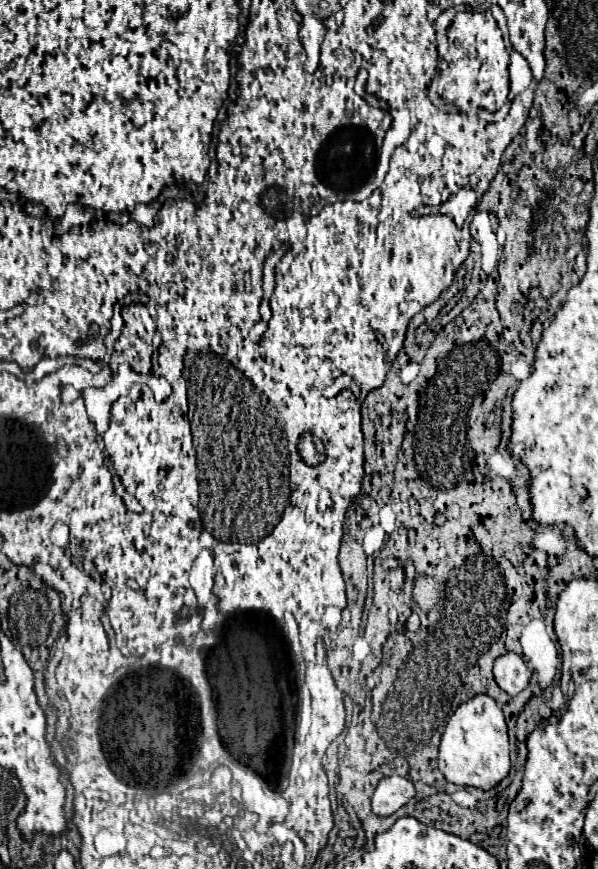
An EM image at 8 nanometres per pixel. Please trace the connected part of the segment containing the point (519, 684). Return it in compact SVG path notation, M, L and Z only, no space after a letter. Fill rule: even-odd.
M513 652L499 656L499 660L495 660L493 674L499 688L505 690L509 696L517 696L521 690L527 688L531 680L531 670L527 668L525 660Z

